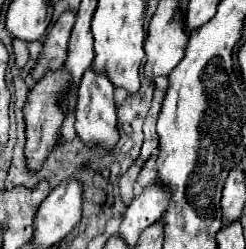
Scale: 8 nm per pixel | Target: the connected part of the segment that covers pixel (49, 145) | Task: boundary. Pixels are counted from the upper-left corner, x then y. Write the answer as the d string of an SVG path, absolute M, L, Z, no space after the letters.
M63 69L45 75L41 81L37 81L27 97L27 105L25 105L25 123L27 123L27 147L25 147L25 155L27 155L27 167L37 171L45 157L49 155L49 151L55 147L59 135L61 135L61 121L63 121L63 113L57 107L57 97L63 93L63 89L69 85L69 77L63 73Z

